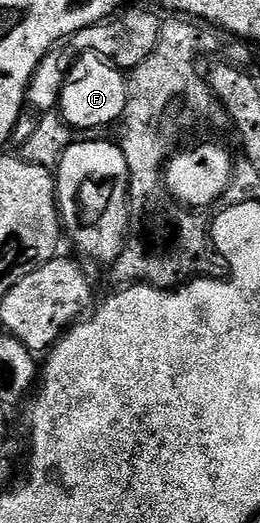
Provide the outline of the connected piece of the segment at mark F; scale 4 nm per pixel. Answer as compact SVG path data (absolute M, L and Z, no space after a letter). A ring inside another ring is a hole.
M82 52L72 69L66 74L66 83L61 88L59 112L64 121L74 130L97 129L118 122L129 103L128 78L124 72L102 59L96 52Z

